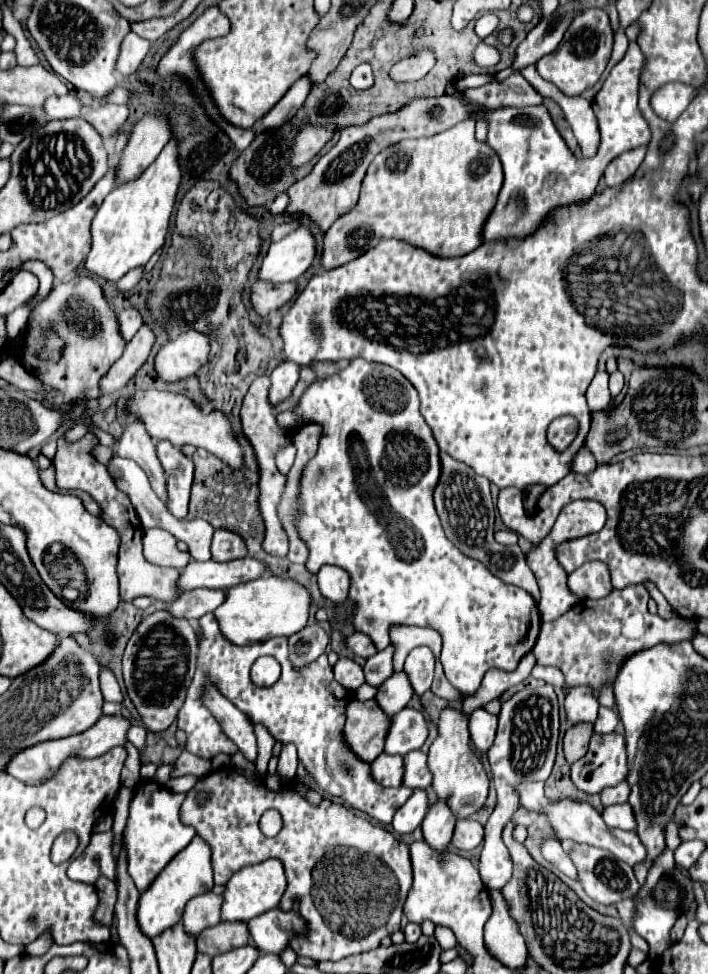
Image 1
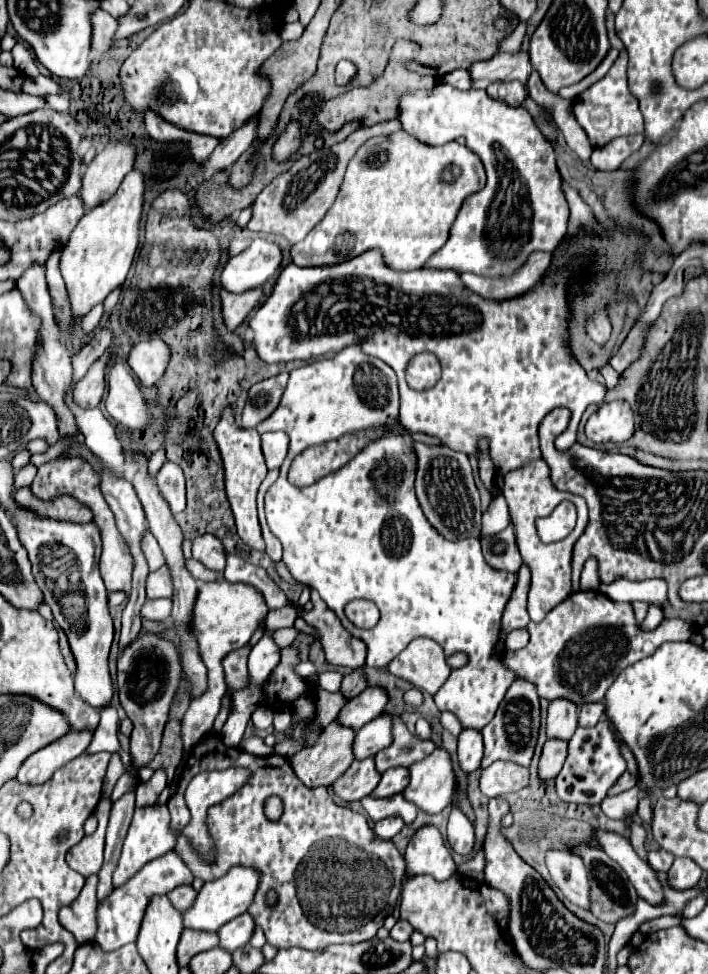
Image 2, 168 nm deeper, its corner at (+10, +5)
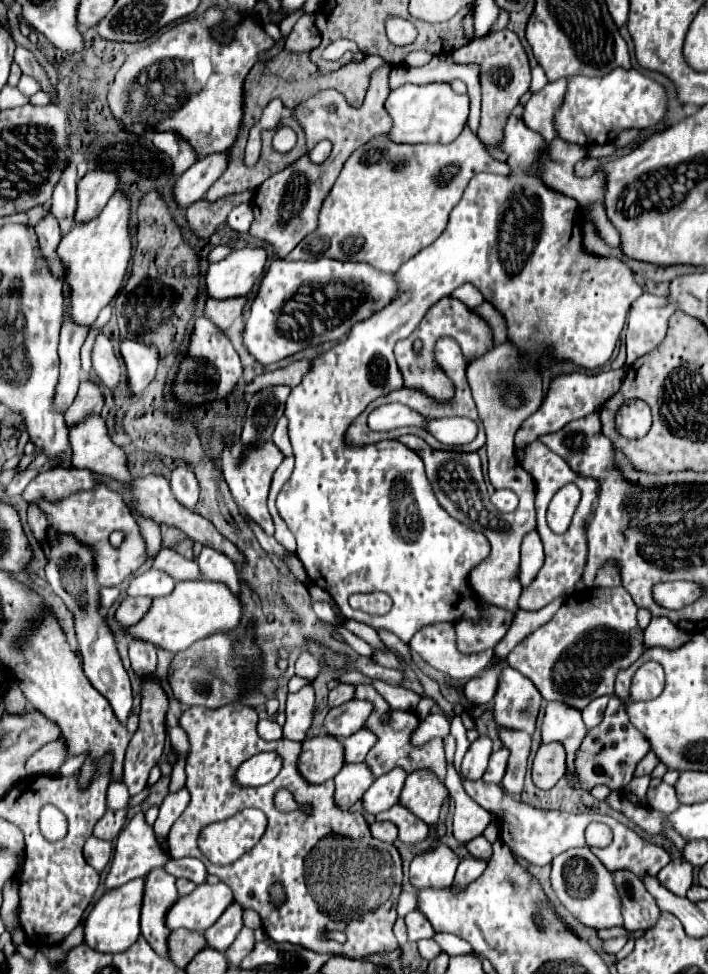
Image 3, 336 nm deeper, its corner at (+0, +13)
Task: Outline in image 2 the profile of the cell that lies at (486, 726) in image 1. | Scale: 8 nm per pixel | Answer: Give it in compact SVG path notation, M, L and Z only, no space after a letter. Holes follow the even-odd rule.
M463 729L459 735L459 747L457 747L457 761L461 771L473 773L481 769L481 757L483 757L483 737L475 729Z

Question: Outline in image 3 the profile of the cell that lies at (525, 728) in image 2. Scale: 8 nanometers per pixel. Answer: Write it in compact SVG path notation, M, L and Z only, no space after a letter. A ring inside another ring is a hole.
M505 667L493 699L493 721L503 729L525 731L533 737L541 703L543 697L535 685L515 669Z

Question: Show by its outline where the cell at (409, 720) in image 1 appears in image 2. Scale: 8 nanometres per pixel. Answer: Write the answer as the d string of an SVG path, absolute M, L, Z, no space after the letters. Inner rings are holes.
M385 713L383 717L373 719L369 725L361 727L355 733L353 741L353 757L367 759L373 757L377 751L385 749L391 743L391 719Z

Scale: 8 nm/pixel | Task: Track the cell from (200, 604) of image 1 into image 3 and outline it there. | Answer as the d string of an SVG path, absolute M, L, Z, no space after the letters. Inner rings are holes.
M127 597L121 601L115 617L123 623L123 625L135 625L141 621L141 617L151 609L153 599L151 597Z

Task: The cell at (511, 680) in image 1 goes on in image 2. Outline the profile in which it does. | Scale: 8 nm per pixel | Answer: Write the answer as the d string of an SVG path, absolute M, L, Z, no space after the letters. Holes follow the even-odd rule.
M447 711L441 713L441 719L439 721L441 721L441 727L447 729L447 731L451 731L453 737L459 737L459 733L461 733L463 727L461 727L461 723L457 721L457 717L453 713L447 713Z

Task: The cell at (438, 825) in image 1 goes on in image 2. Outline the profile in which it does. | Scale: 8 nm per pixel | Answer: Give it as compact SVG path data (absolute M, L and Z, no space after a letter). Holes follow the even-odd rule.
M421 827L413 835L405 851L405 869L405 877L431 875L435 881L445 881L457 871L439 829Z

